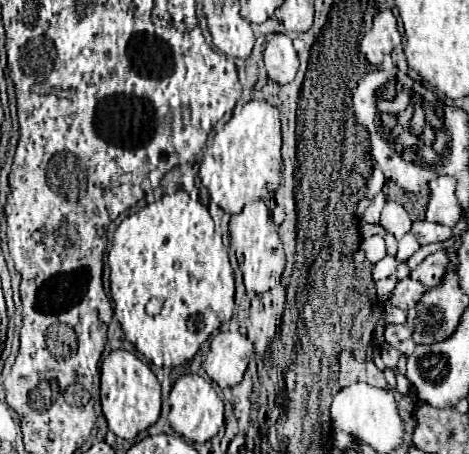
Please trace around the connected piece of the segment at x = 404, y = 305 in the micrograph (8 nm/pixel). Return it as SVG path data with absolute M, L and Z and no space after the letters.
M407 277L407 279L397 283L397 287L395 287L395 291L393 291L389 301L393 305L401 307L401 309L409 309L421 299L423 293L425 293L425 287L421 285L421 281L413 281L413 279Z

